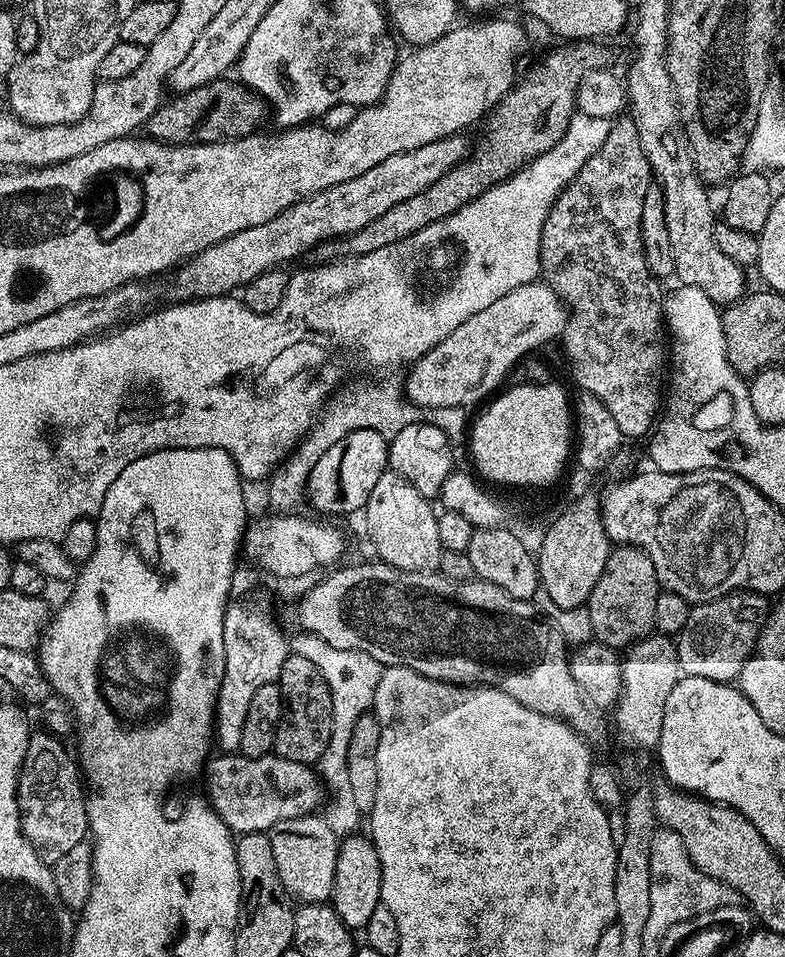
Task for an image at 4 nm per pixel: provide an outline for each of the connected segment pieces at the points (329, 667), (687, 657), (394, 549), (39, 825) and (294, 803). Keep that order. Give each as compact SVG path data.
M301 631L300 636L292 636L290 648L295 655L302 658L310 658L314 666L326 678L326 682L332 691L332 737L330 746L326 746L326 754L318 761L318 772L323 783L337 792L336 801L326 811L328 825L336 831L337 837L343 838L353 835L356 828L361 827L362 814L354 806L352 795L348 793L348 775L346 774L346 752L350 746L350 736L354 734L354 726L373 707L376 699L376 687L382 678L385 665L379 664L370 654L340 650L330 646L322 638L318 638L312 632Z
M741 590L729 592L726 596L719 596L716 600L708 600L704 604L691 605L686 626L682 626L679 636L675 637L681 673L694 678L710 678L719 684L735 681L743 670L744 663L751 658L752 651L756 649L756 641L760 639L760 630L766 619L764 600L763 595Z
M384 472L382 478L370 490L370 498L362 510L364 524L368 527L368 540L377 552L379 559L385 564L401 568L407 572L431 572L440 567L441 547L438 542L437 509L432 509L433 501L429 497L418 494L418 490L408 480L404 480L397 472Z
M47 730L39 731L33 731L28 737L16 797L21 832L44 863L51 866L58 862L58 858L70 854L70 849L89 835L88 798L81 769L73 753L71 756L64 749L65 741Z
M239 752L223 753L211 757L204 770L206 782L210 788L209 801L215 811L229 829L237 835L271 831L278 821L288 821L290 818L311 815L321 798L324 786L321 777L309 765L284 759L271 752L258 758L246 758Z

